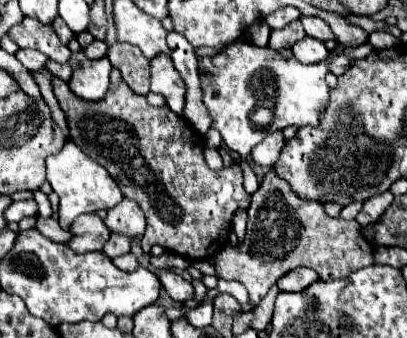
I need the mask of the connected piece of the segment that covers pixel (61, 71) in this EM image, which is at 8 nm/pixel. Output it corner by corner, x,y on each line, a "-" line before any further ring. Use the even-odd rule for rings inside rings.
47,61
47,69
55,75
55,77
59,77
59,79
63,79
63,81
69,81
71,79
71,67
69,67
69,63
55,63
55,61

